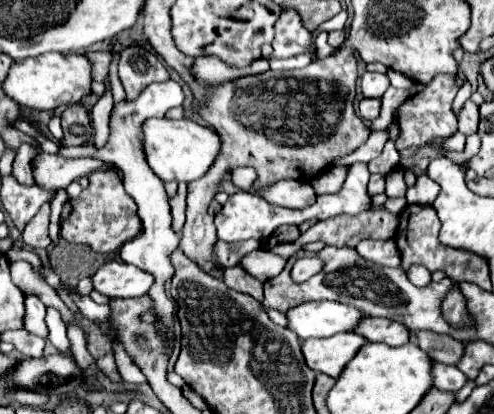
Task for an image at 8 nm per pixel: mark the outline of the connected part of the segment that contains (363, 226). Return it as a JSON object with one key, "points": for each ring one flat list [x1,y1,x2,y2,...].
{"points":[[368,210,358,214,358,216,336,216,334,220,324,220,324,222,316,222,314,226,310,226,304,234,300,234,300,238,296,242,288,242,288,244,276,244,270,250,274,254,280,254,282,258,290,258,292,254,296,254,304,244,322,240,328,246,336,246,336,248,356,248,356,244,360,240,366,238,392,238,394,232,398,228,398,216,388,212,387,210]]}

